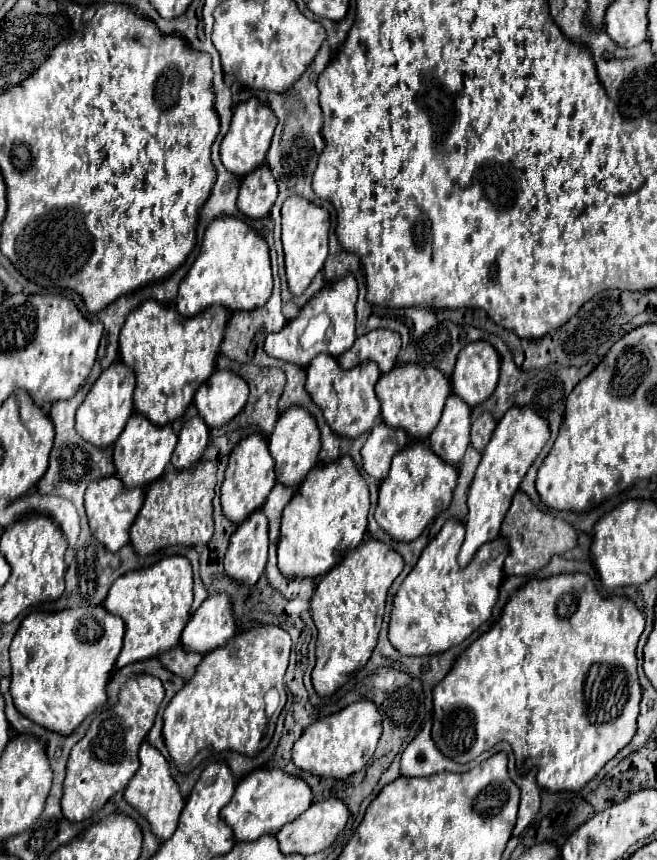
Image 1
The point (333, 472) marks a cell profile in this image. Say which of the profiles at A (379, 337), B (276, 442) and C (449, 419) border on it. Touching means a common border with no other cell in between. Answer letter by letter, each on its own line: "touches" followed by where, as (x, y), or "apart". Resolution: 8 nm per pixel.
A: apart
B: touches (306, 474)
C: apart

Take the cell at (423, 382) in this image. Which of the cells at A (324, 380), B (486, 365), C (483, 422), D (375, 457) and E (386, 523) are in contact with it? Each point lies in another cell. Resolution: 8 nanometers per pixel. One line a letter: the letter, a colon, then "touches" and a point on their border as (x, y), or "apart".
A: touches (376, 394)
B: touches (451, 384)
C: apart
D: touches (399, 428)
E: touches (418, 440)

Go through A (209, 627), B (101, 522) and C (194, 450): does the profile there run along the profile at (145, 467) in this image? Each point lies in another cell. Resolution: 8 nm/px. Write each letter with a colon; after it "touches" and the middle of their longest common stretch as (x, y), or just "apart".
A: apart
B: touches (123, 484)
C: touches (174, 449)

